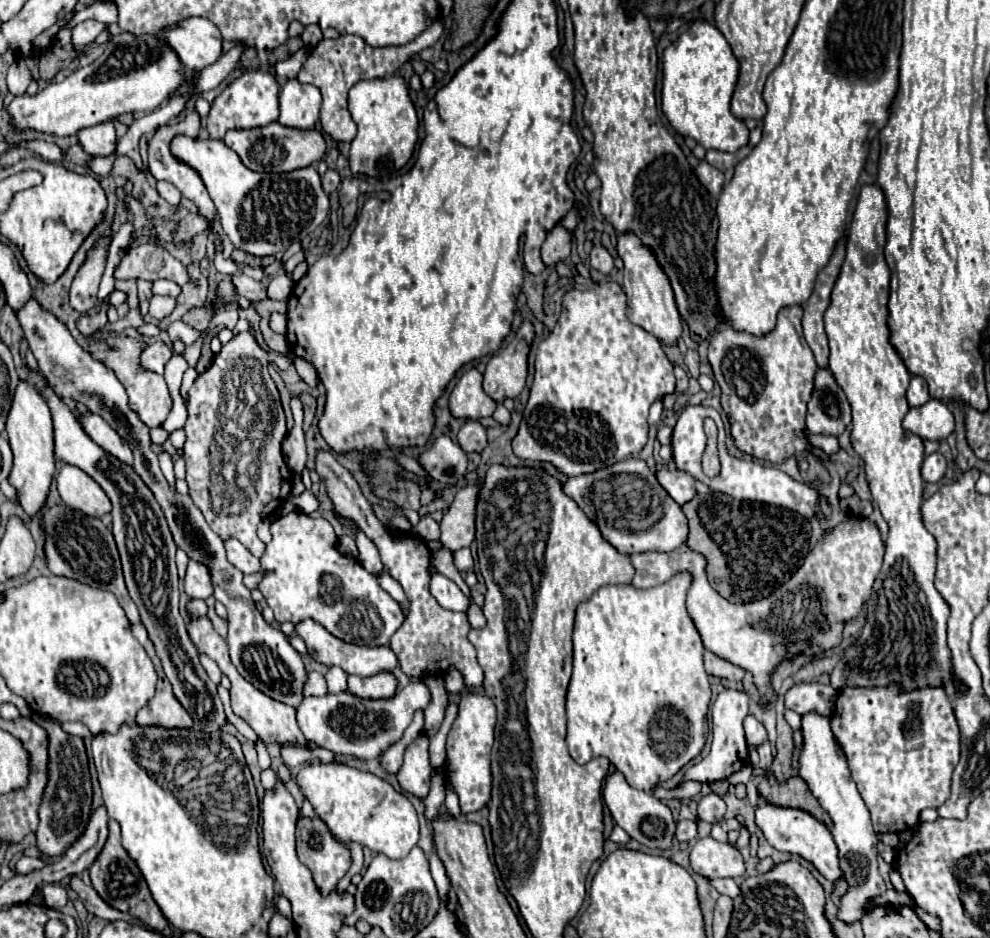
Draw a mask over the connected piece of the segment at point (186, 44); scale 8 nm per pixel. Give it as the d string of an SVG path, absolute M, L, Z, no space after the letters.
M186 18L156 34L180 58L186 70L204 70L222 54L222 36L206 18Z

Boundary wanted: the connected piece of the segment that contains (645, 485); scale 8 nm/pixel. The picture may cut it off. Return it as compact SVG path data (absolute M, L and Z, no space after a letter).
M626 458L620 460L608 468L590 472L590 474L580 474L574 478L568 478L562 484L562 490L568 498L572 498L580 510L598 526L602 538L614 546L620 554L632 554L632 552L648 552L648 550L658 550L658 552L670 552L676 550L680 544L686 542L688 536L688 524L682 508L660 488L654 472L646 466L646 462L636 460L636 458Z

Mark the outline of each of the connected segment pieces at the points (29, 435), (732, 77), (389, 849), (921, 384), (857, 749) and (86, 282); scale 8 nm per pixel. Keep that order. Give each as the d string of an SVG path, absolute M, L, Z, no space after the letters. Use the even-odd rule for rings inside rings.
M20 382L14 394L14 402L6 422L8 440L14 452L14 468L10 472L10 484L16 488L18 502L28 516L36 516L48 498L50 484L56 472L54 464L54 438L52 438L52 418L44 398L32 388L30 382Z
M692 24L664 50L662 62L662 112L678 134L694 138L706 150L718 152L736 152L748 144L750 130L730 112L730 98L738 80L738 60L716 26Z
M308 764L298 772L296 784L338 840L358 842L388 858L404 858L418 842L418 818L410 800L370 772L346 764Z
M914 376L914 378L910 380L910 386L908 386L908 392L906 392L906 398L908 398L908 404L910 404L912 408L918 408L918 406L926 404L926 402L930 400L926 380Z
M902 684L886 686L846 686L838 692L832 714L832 732L842 746L852 780L866 802L876 832L904 832L914 828L924 808L940 808L950 796L952 772L960 758L960 728L944 686L924 686L906 690Z
M100 236L92 246L92 250L88 250L86 260L70 286L70 306L74 310L88 312L96 306L96 292L106 270L108 250L110 250L110 236Z

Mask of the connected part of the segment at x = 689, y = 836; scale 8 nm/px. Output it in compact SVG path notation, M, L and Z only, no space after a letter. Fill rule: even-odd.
M680 820L678 828L676 828L676 838L680 842L690 842L696 838L696 822L694 820Z

